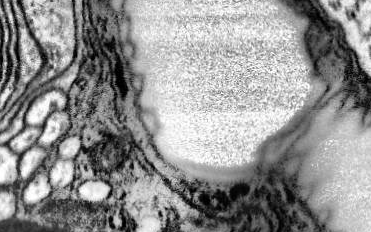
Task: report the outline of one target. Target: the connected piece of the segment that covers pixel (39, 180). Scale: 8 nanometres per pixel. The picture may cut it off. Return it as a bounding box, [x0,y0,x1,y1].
[22,172,52,206]

